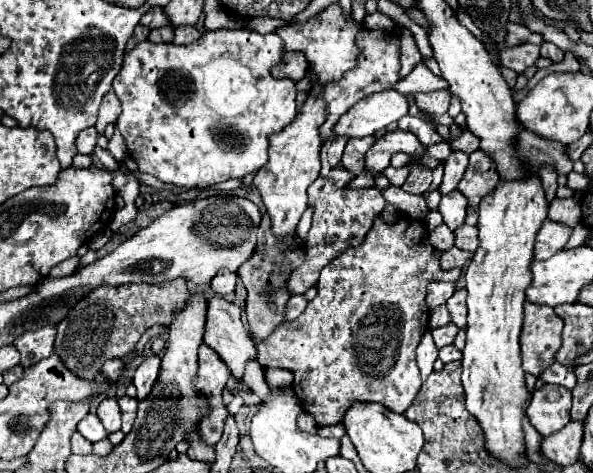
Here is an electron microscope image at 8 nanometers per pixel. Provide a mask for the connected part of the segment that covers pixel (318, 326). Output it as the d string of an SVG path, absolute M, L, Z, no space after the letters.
M377 217L359 247L343 251L337 259L323 267L317 283L319 293L313 301L309 301L307 309L299 315L299 319L279 325L277 331L257 343L259 365L263 369L281 367L293 371L293 385L297 397L303 403L303 411L313 415L319 427L341 423L345 411L357 401L381 403L389 411L403 415L417 397L417 391L421 389L421 379L425 381L431 375L433 363L437 359L437 347L431 335L425 333L429 325L429 309L425 305L427 285L431 281L455 283L461 277L461 269L443 271L439 265L439 257L441 253L429 243L429 235L423 221L401 217L399 221L387 225L381 217Z

